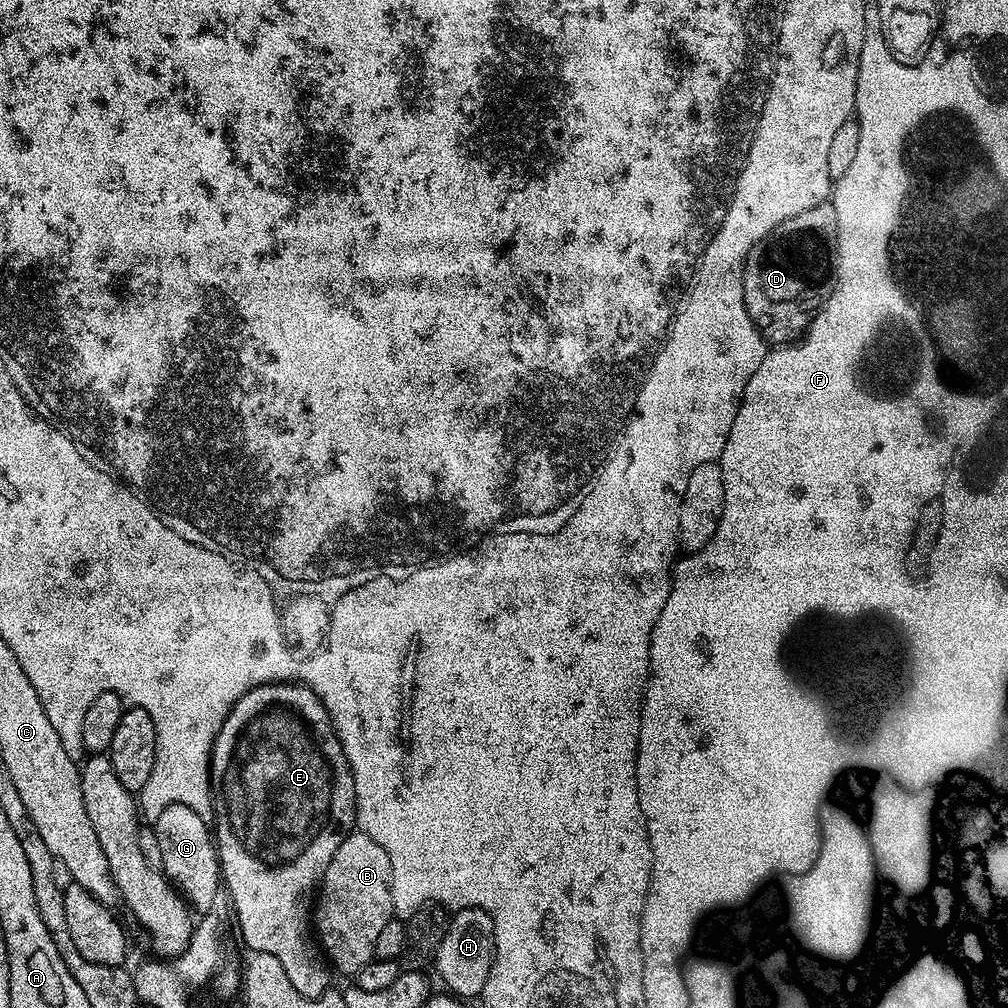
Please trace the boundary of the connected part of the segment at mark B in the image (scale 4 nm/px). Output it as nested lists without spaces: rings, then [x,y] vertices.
[[[353,830],[349,832],[348,837],[344,839],[342,846],[338,846],[338,850],[334,850],[334,858],[330,858],[330,866],[326,866],[326,874],[318,885],[318,899],[314,904],[314,936],[329,965],[331,965],[335,971],[337,968],[338,971],[345,972],[345,974],[348,975],[348,978],[355,977],[357,972],[362,970],[367,963],[374,959],[374,941],[378,939],[378,934],[382,931],[382,926],[386,926],[386,922],[393,919],[393,916],[390,858],[386,854],[386,850],[382,850],[382,846],[378,846],[378,842],[374,842],[374,838],[370,838],[365,832]]]

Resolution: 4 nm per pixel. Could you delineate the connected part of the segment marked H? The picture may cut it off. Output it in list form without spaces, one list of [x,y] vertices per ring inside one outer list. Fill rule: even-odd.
[[[462,908],[449,919],[446,934],[436,951],[434,969],[451,995],[457,998],[476,998],[486,986],[486,978],[490,978],[495,957],[496,939],[490,914],[481,908]]]

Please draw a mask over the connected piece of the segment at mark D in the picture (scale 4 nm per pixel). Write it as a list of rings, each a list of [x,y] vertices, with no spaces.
[[[831,202],[782,221],[750,250],[744,263],[744,301],[760,335],[772,346],[803,337],[836,285],[836,211]]]

